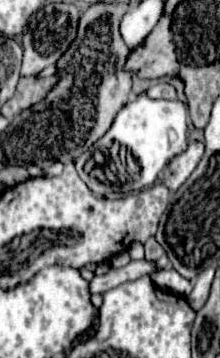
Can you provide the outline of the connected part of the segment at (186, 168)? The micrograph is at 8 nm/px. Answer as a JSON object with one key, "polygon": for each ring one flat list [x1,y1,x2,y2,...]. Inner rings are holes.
{"polygon":[[189,141,189,149,185,153,177,155,177,159,173,159,169,163,169,167,165,167,165,171,163,171,165,187,171,193,175,193,189,179,189,175,195,171,201,157,203,157,203,143]]}

